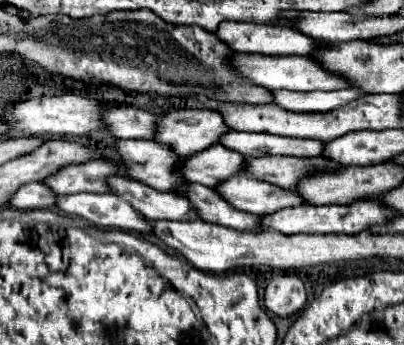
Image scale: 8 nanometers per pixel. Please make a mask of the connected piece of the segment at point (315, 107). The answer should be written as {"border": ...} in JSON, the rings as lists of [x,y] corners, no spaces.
{"border":[[[272,90],[272,98],[274,104],[290,110],[290,112],[326,112],[326,110],[334,110],[334,106],[342,106],[342,102],[350,102],[350,98],[358,98],[364,94],[358,94],[356,90],[332,90],[332,92],[290,92],[290,90]]]}

